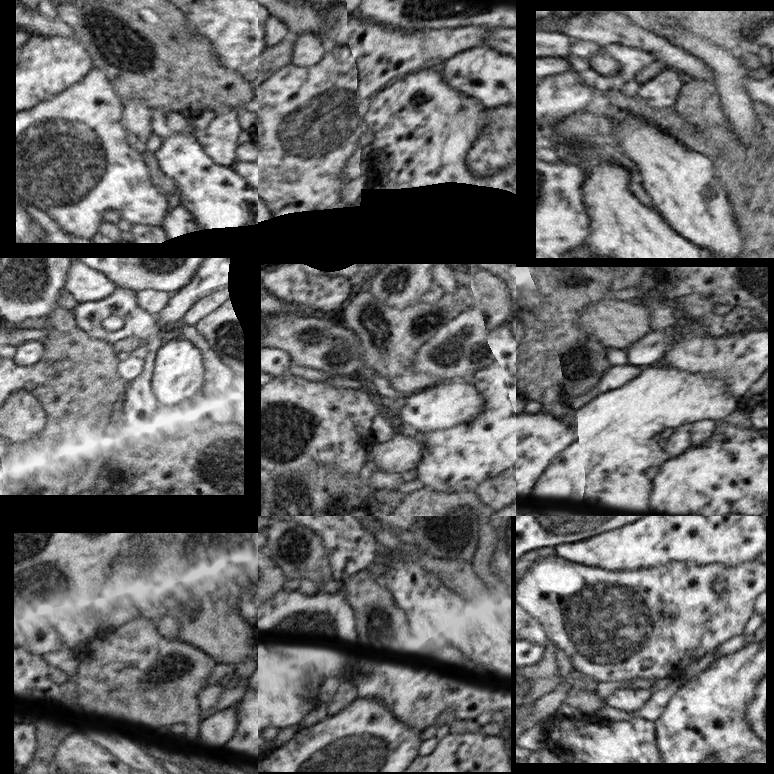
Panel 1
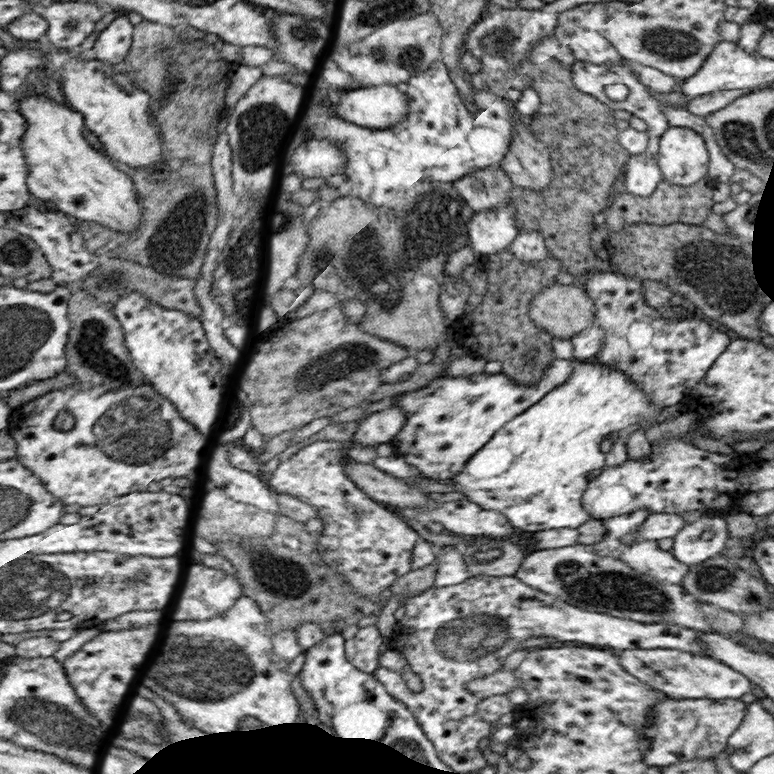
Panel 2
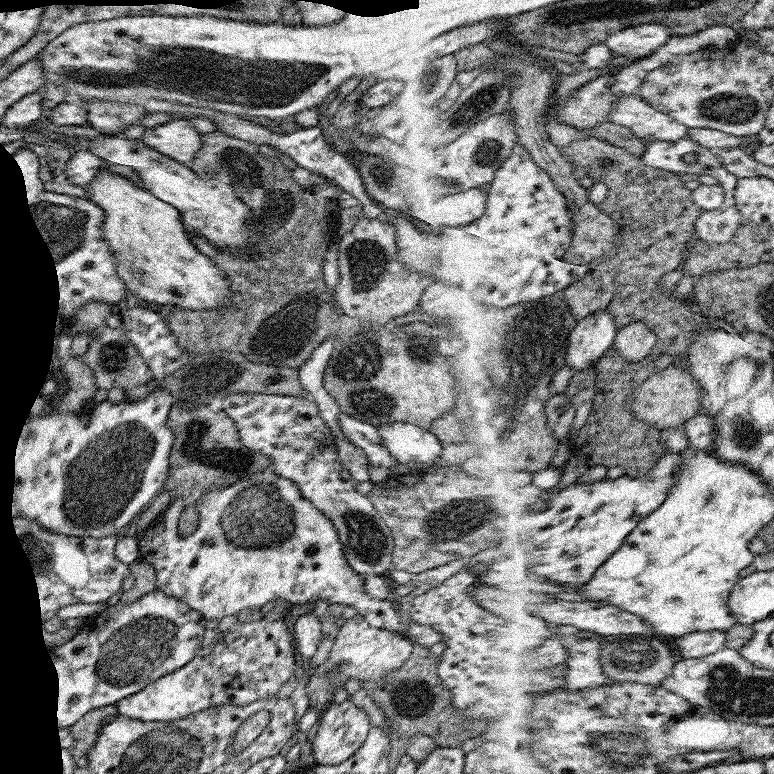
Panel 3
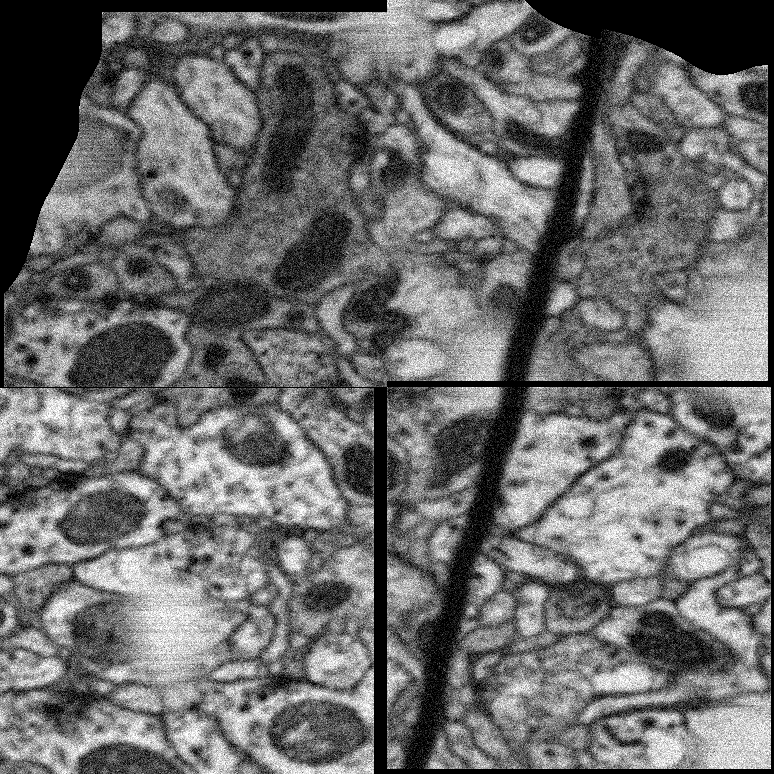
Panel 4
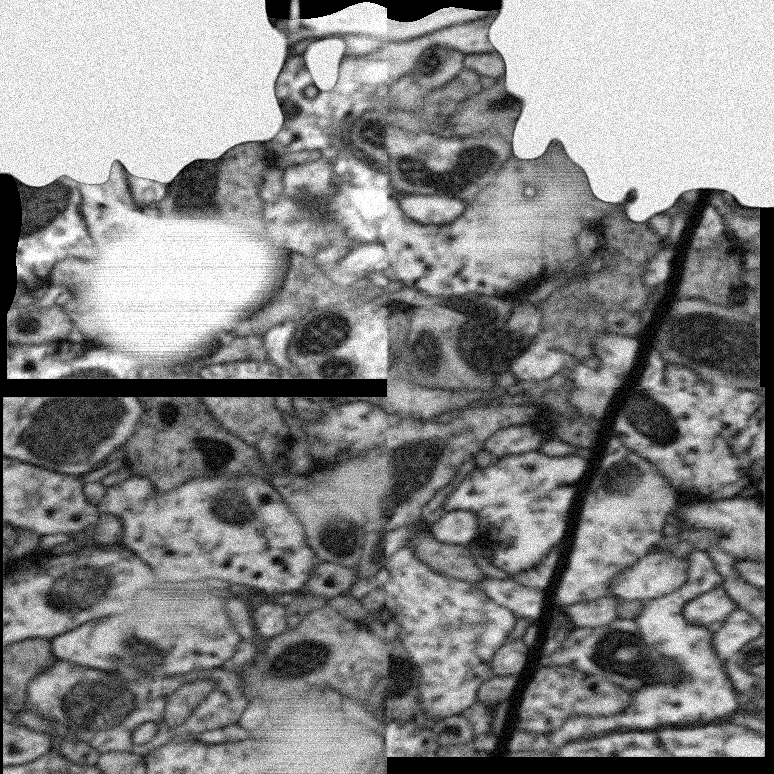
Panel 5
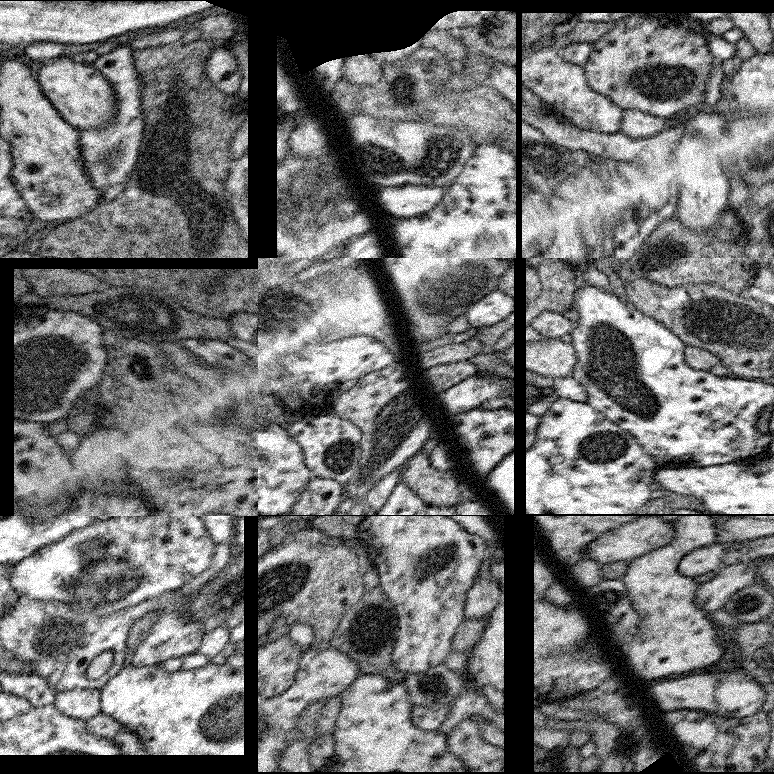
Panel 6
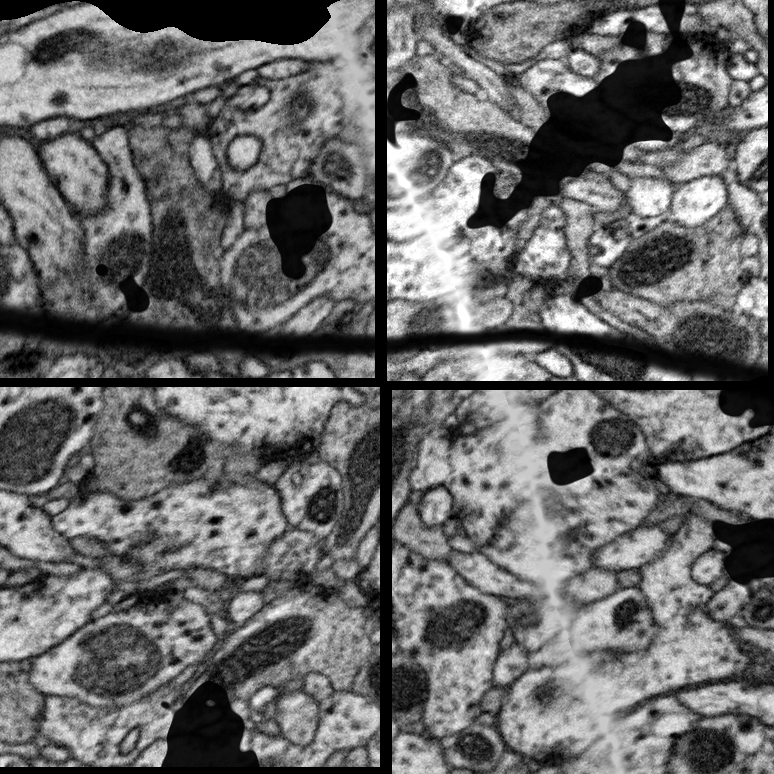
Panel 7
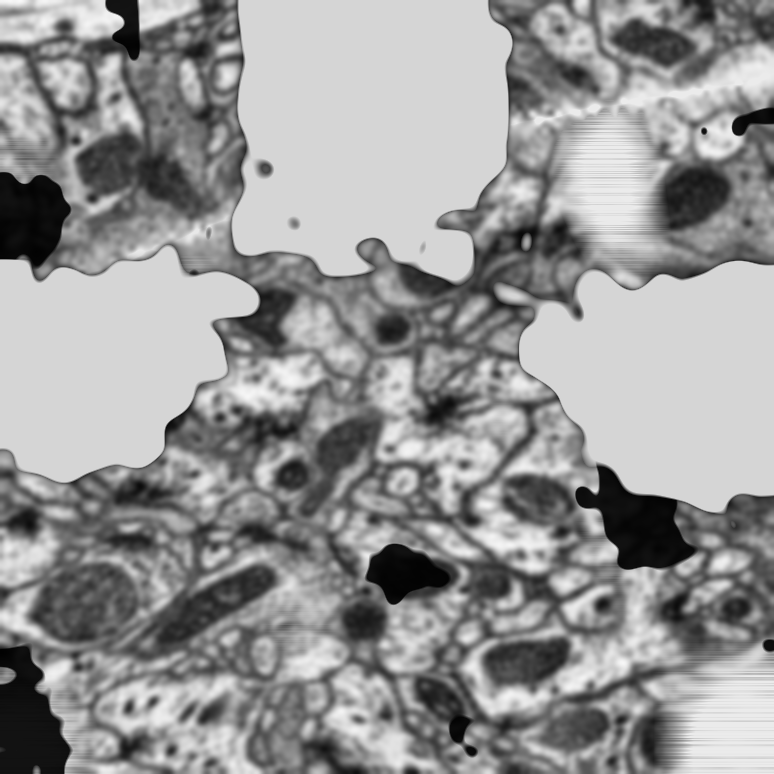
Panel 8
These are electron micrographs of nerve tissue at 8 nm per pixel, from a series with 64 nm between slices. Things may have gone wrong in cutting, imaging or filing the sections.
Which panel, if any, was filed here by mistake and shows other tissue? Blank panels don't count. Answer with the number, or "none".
none

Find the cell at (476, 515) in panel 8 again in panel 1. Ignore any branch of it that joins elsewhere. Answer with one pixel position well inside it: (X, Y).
(594, 465)

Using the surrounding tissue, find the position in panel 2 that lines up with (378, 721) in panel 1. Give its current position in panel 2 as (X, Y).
(32, 481)

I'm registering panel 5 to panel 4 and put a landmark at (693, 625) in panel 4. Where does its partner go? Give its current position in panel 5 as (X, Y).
(662, 645)

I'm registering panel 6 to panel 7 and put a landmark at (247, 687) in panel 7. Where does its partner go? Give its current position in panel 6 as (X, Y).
(231, 622)

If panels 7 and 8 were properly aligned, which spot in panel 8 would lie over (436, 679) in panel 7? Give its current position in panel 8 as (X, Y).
(396, 618)

